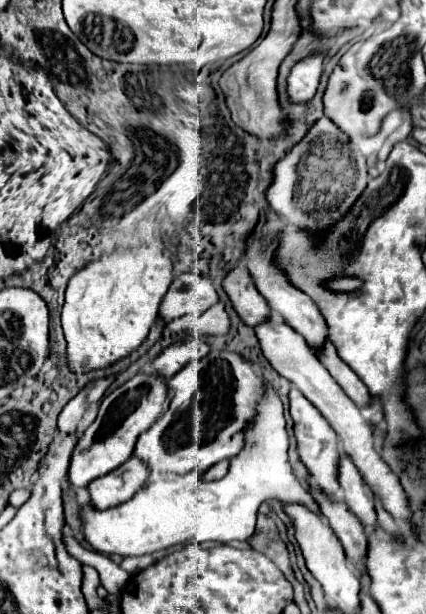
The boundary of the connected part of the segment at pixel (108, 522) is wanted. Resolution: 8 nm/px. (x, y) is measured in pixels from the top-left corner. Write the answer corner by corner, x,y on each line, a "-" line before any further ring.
265,381
263,395
255,407
255,417
245,433
245,445
241,453
231,459
229,471
223,479
205,481
201,475
195,475
195,471
187,475
153,475
127,503
105,511
83,507
81,519
85,539
95,551
119,553
123,557
147,555
187,541
247,541
255,531
257,509
269,497
293,501
319,515
319,503
313,493
303,489
293,475
287,447
289,439
285,431
283,405
277,391

